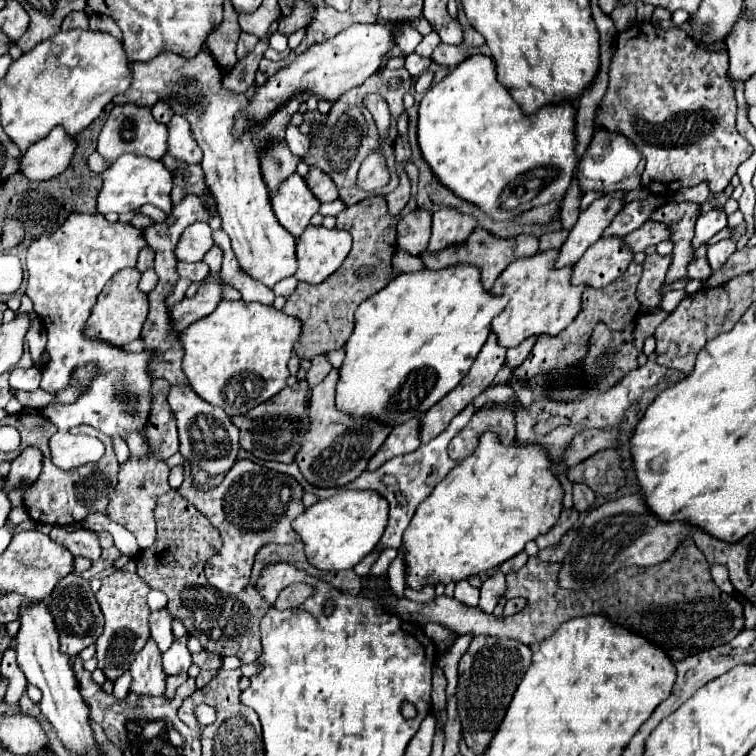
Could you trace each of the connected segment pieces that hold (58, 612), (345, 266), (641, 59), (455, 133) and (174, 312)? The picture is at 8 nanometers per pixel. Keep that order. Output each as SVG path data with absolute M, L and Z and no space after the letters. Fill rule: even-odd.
M71 572L63 580L59 580L55 590L51 592L49 608L51 608L51 614L53 614L55 624L59 628L61 652L65 652L69 656L79 654L83 648L93 644L101 636L101 632L103 632L103 612L99 608L95 592L91 590L89 580L81 578L75 572Z
M407 164L405 170L411 178L413 192L411 192L411 199L401 214L389 216L385 196L365 198L359 204L347 206L337 216L337 228L343 228L353 236L353 248L351 248L349 256L345 258L345 262L339 266L339 272L335 272L335 276L329 276L327 280L323 280L323 284L317 284L317 286L299 282L295 292L287 298L283 312L297 316L303 322L303 334L295 346L295 354L301 360L313 360L317 354L341 348L347 342L347 336L351 336L351 328L355 328L357 306L391 282L391 278L393 278L391 256L395 252L393 246L397 246L397 242L395 242L397 222L401 216L409 214L411 210L417 208L415 194L417 194L419 172L417 172L415 164Z
M637 22L633 24L629 30L621 32L617 36L617 50L615 50L615 56L611 60L611 68L609 68L609 90L607 94L603 96L601 104L599 104L599 110L597 110L597 116L595 116L595 122L603 128L607 128L609 132L619 132L623 136L627 136L635 148L645 156L645 170L643 170L643 176L641 176L641 182L643 186L651 192L651 194L667 194L667 192L675 192L679 188L685 188L685 186L695 186L703 180L709 182L711 186L711 194L719 194L727 188L727 184L731 182L731 178L735 176L735 170L737 166L747 160L751 154L753 154L753 146L737 132L737 100L735 100L735 94L733 94L733 84L731 80L727 80L727 54L725 52L707 52L707 50L699 50L697 42L693 42L683 30L679 28L671 28L671 30L663 30L661 26L657 24L651 24L651 22Z
M469 56L455 66L441 82L433 84L419 104L419 146L423 158L433 168L435 176L451 188L463 200L471 200L495 220L505 220L515 214L523 214L535 206L549 202L563 202L577 170L577 136L575 136L575 106L563 100L561 104L545 104L533 114L525 114L513 96L499 84L495 72L495 60L491 56ZM525 176L525 184L535 184L521 196L521 204L515 210L503 208L503 192L519 178Z
M221 272L209 274L205 278L205 284L199 286L199 290L193 298L187 298L187 300L183 300L171 308L171 318L173 318L175 330L181 332L183 328L193 324L195 320L209 316L219 306L219 302L223 300L225 288L227 288L227 284L225 284Z

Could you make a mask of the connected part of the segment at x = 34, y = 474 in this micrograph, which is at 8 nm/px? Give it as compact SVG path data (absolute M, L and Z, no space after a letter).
M29 446L25 448L13 462L11 462L11 472L7 476L9 480L9 488L13 488L19 482L35 482L41 474L43 468L43 454L39 452L39 448Z

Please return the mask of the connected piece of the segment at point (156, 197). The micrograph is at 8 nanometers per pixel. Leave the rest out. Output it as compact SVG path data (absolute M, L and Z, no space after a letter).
M123 154L117 158L117 162L109 170L101 174L101 178L103 178L103 186L97 196L97 210L101 214L109 214L109 212L123 214L123 212L141 208L145 202L149 202L170 215L173 206L169 200L169 192L173 188L173 174L165 168L161 160L135 156L135 154Z

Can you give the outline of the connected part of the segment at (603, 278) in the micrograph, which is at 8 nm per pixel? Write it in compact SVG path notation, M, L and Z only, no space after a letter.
M623 236L601 238L579 258L573 268L571 282L603 288L627 270L627 266L633 262L633 256L635 254L631 248L623 244Z

